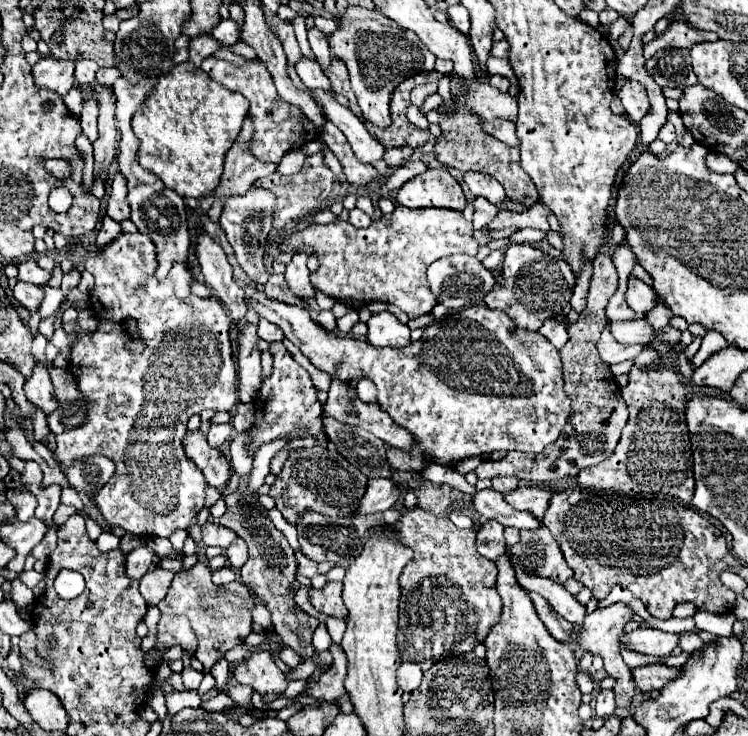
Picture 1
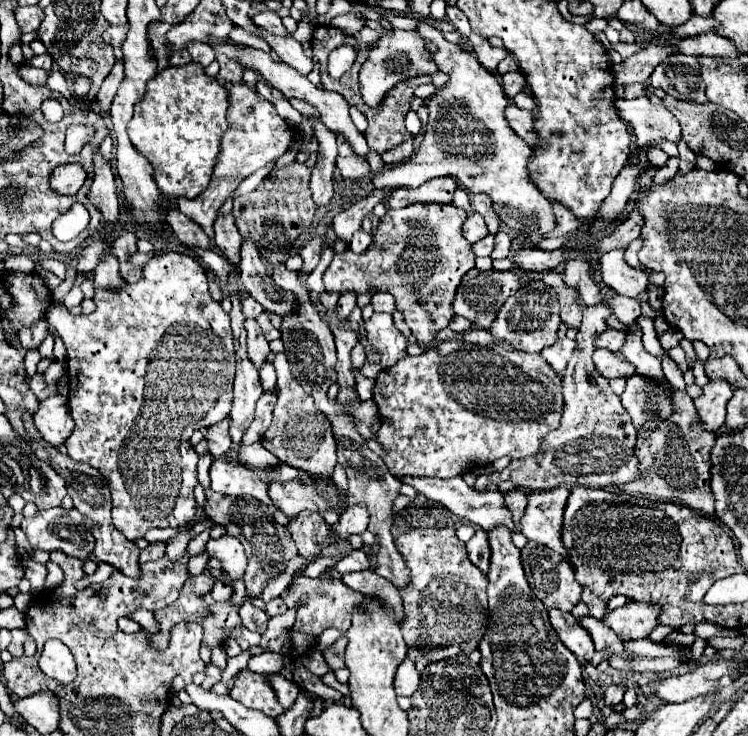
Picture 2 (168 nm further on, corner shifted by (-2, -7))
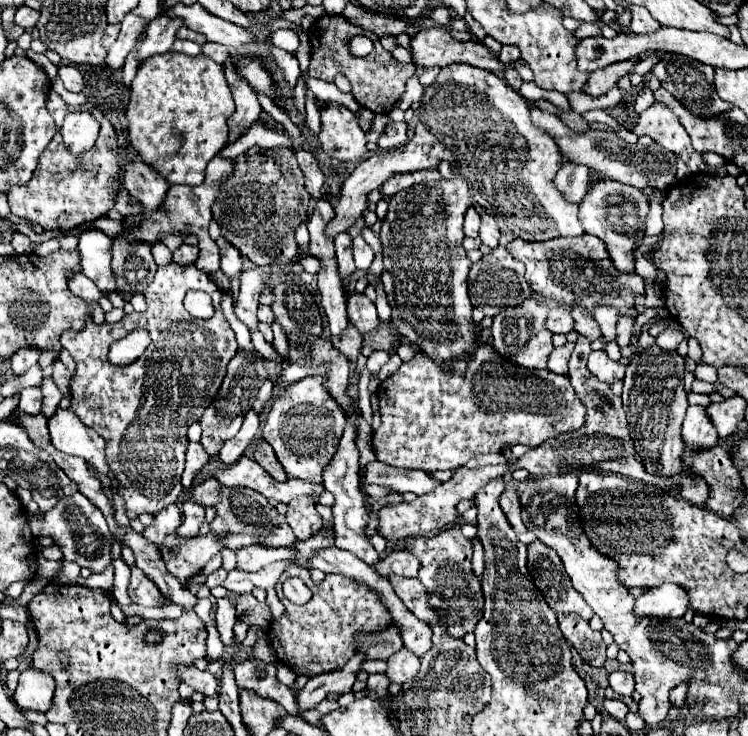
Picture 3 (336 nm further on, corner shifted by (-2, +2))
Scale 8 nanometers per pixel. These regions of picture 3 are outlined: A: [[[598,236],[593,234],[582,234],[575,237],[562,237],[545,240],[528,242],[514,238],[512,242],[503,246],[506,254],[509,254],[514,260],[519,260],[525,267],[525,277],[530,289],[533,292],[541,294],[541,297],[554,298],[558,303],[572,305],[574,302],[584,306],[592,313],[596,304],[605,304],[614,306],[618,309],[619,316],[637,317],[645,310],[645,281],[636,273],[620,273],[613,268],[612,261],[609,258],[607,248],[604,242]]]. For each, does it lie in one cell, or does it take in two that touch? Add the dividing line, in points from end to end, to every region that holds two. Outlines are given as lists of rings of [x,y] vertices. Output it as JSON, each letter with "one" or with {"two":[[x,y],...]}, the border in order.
{"A":"one"}

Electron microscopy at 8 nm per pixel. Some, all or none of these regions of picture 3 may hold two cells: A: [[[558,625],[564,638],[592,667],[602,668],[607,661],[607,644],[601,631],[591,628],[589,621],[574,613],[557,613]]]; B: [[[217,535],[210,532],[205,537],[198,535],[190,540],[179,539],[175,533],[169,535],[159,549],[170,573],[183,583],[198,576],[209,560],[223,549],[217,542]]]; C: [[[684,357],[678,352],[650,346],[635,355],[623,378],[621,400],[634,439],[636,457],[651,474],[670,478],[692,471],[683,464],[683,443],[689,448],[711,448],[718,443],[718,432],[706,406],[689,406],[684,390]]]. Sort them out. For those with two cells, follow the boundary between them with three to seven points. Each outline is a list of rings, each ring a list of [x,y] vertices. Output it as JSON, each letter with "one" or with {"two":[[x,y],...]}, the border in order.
{"A":"one","B":"one","C":{"two":[[688,405],[680,430],[680,438],[684,442]]}}

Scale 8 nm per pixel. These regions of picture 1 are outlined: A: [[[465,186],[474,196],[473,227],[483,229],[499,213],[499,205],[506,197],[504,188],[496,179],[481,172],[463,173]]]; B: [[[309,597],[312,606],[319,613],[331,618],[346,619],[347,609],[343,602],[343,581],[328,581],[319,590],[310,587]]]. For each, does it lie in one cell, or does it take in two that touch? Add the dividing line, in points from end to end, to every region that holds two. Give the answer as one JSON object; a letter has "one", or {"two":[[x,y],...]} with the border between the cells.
{"A":{"two":[[474,197],[483,196],[493,204],[498,205]]},"B":"one"}

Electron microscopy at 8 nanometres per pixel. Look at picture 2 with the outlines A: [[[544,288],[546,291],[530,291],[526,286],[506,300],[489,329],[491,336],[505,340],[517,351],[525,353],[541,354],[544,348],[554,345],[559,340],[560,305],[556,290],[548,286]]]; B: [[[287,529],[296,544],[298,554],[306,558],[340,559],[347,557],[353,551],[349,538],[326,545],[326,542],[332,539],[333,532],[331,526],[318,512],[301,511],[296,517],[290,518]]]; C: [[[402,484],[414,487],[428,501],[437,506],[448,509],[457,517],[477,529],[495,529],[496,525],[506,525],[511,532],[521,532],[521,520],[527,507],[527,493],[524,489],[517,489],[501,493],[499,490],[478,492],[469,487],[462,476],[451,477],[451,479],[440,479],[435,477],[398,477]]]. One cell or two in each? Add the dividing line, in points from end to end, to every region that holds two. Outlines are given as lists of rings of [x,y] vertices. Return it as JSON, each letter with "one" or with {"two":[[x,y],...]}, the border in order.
{"A":"one","B":"one","C":{"two":[[503,494],[502,502],[511,514],[515,531]]}}

